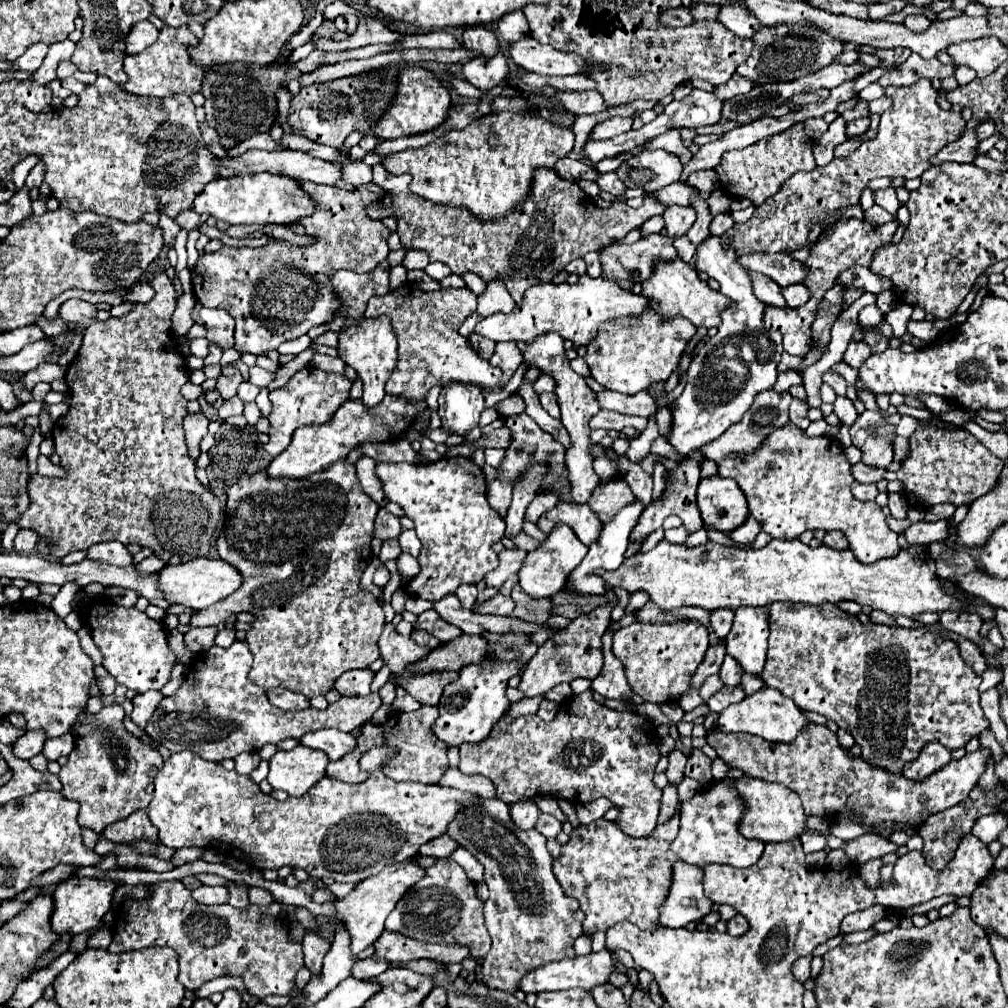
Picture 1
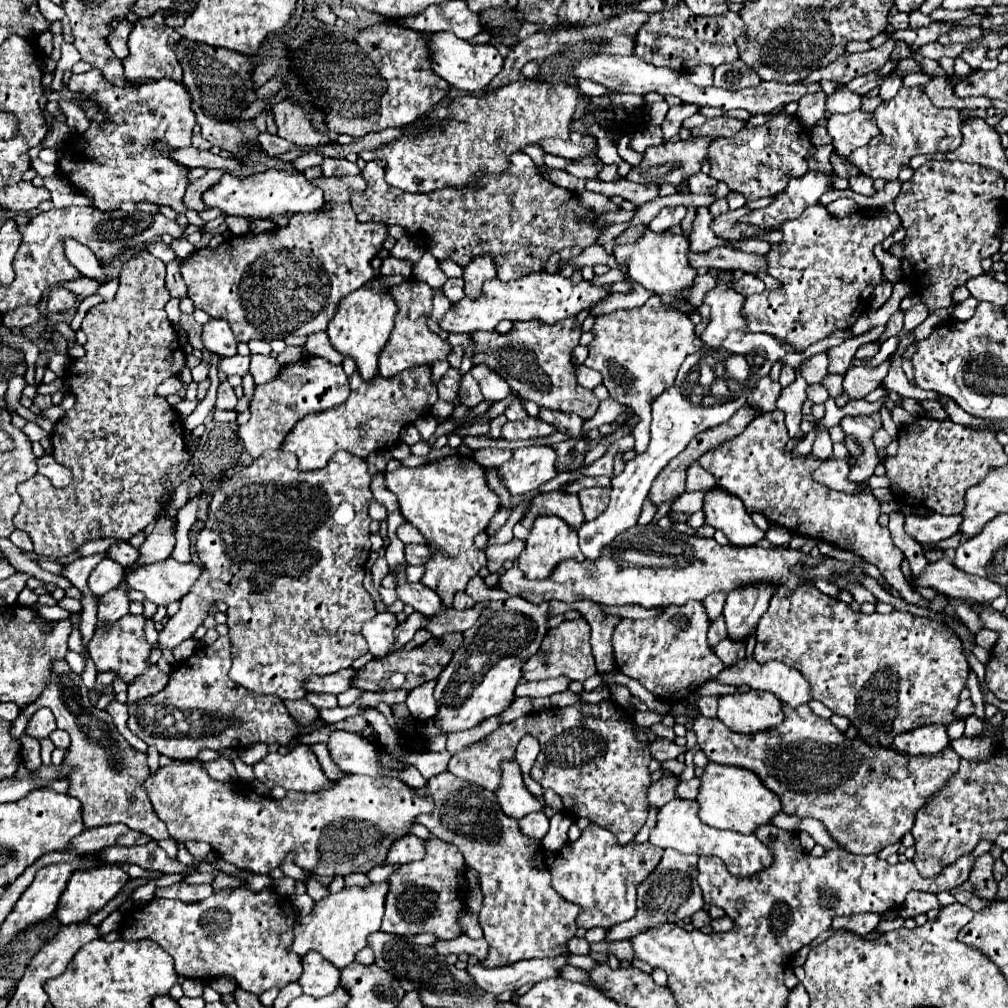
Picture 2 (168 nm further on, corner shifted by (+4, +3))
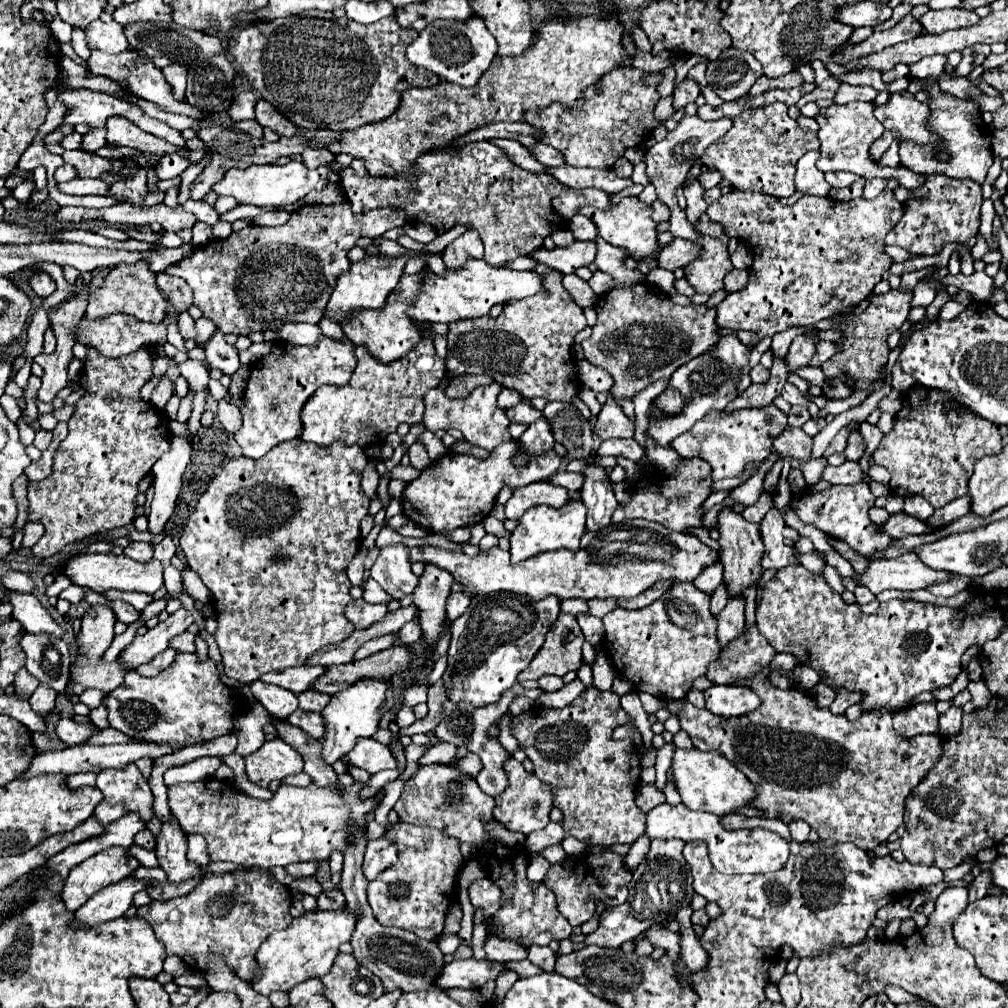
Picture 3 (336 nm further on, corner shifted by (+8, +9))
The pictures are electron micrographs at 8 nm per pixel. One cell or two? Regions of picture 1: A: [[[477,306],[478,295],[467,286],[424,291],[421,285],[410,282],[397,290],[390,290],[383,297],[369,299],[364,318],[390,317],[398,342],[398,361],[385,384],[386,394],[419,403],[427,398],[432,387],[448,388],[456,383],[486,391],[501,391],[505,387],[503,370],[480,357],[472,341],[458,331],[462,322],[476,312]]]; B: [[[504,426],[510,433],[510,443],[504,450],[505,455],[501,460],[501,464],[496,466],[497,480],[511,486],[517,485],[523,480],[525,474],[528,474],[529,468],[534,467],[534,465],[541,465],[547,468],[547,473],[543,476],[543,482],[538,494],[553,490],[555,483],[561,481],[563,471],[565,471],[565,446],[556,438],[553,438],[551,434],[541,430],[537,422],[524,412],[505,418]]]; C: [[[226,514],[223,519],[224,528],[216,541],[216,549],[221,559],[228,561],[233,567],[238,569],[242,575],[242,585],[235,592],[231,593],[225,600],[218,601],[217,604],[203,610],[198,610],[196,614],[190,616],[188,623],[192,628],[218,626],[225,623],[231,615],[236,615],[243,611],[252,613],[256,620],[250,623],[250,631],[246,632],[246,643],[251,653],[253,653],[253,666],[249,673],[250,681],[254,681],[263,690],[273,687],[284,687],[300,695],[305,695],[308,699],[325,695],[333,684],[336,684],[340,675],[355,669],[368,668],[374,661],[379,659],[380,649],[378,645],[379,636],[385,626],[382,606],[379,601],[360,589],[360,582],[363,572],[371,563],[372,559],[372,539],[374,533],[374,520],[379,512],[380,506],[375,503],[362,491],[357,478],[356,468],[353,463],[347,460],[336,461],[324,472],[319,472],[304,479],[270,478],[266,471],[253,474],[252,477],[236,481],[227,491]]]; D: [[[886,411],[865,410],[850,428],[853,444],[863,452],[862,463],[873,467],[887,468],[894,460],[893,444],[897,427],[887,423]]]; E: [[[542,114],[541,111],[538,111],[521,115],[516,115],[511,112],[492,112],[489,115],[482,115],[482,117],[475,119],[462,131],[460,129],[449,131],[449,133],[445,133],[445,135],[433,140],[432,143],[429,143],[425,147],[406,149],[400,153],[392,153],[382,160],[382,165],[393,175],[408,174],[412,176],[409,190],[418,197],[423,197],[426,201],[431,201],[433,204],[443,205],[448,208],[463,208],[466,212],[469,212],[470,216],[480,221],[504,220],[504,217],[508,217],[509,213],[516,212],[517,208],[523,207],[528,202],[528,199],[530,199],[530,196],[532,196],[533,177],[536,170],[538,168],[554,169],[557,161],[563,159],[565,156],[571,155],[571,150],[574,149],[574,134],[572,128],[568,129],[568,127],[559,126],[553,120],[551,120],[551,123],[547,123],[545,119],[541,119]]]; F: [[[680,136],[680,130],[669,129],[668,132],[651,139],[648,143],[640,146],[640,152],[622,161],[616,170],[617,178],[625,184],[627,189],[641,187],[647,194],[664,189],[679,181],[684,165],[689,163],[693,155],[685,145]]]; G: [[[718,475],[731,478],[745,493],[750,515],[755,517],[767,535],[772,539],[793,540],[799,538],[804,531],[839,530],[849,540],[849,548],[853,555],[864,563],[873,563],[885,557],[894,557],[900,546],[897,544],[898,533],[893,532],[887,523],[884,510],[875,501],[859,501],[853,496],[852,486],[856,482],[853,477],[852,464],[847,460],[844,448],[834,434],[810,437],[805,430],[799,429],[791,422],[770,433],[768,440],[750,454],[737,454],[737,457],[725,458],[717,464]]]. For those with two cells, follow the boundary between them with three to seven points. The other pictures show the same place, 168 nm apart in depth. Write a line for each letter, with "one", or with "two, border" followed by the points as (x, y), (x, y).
A: one
B: one
C: one
D: one
E: one
F: two, border (640, 152), (643, 150), (663, 149), (674, 153), (683, 165)
G: one

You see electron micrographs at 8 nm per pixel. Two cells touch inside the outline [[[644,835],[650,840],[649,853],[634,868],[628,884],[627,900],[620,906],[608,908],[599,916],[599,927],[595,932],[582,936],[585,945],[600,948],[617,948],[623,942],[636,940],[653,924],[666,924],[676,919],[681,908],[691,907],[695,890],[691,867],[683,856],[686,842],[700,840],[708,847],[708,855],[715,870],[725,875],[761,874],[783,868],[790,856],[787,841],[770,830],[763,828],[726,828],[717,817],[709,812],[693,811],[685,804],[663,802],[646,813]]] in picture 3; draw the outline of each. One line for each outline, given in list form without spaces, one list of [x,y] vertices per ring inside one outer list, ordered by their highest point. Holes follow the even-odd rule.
[[[663,802],[646,813],[644,835],[648,840],[679,839],[683,842],[700,840],[708,847],[708,855],[715,870],[725,875],[761,874],[783,868],[790,856],[787,841],[770,830],[763,828],[726,828],[717,817],[709,812],[693,811],[685,804]]]
[[[679,839],[650,840],[649,853],[634,868],[633,876],[628,884],[627,900],[620,906],[608,908],[599,916],[599,927],[595,932],[582,936],[585,945],[600,948],[617,948],[623,942],[636,940],[642,932],[653,924],[666,924],[676,919],[681,908],[691,907],[695,890],[691,867],[683,856],[686,842]]]

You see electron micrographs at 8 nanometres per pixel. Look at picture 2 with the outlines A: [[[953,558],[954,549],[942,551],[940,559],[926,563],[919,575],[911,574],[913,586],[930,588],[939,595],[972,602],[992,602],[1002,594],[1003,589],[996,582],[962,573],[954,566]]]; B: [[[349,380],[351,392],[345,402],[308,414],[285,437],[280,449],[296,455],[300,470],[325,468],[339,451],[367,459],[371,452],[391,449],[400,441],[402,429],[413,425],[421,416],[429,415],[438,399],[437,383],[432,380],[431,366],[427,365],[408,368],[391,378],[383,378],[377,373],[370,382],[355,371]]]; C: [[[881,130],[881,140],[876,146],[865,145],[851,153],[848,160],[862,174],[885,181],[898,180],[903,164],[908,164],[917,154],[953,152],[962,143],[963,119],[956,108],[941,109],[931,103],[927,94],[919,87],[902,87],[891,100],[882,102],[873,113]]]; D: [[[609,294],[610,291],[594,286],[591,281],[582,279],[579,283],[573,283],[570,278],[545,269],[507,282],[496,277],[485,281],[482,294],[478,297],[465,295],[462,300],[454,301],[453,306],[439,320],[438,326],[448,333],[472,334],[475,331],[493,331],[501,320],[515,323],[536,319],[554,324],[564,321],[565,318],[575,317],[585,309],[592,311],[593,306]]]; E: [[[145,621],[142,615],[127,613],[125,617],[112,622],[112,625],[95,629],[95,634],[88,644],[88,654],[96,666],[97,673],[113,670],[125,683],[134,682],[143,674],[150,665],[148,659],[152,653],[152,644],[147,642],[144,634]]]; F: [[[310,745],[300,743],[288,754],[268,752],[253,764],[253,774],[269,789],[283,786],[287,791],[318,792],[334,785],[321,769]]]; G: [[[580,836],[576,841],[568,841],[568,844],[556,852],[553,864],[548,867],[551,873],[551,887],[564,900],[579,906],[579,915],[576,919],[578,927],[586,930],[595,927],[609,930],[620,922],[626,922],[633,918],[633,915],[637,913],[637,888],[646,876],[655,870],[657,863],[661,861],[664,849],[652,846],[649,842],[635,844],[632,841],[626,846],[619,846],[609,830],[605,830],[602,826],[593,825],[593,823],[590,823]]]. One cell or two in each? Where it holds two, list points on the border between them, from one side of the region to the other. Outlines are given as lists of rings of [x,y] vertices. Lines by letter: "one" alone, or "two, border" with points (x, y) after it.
A: one
B: one
C: one
D: one
E: one
F: one
G: one

